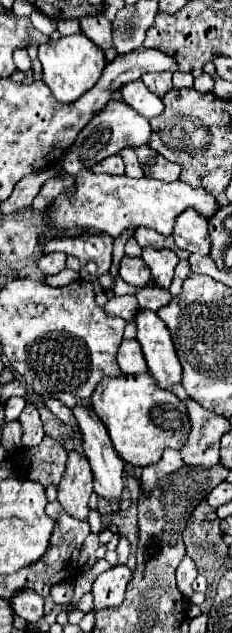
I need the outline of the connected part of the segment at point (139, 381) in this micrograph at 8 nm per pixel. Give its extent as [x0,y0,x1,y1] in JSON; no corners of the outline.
[92,373,190,467]

